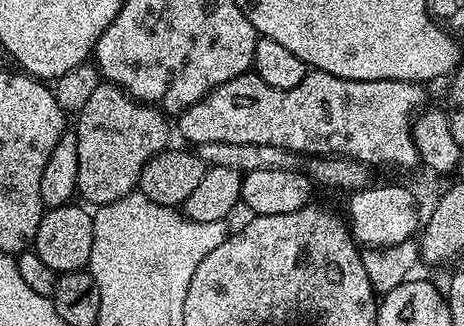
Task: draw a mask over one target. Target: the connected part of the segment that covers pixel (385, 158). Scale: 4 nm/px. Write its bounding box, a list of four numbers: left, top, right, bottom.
[176,70,427,169]

